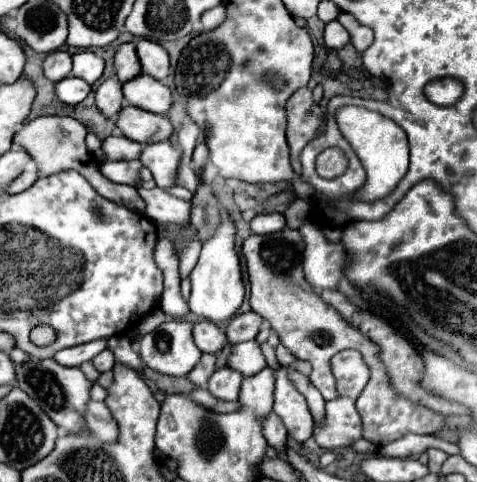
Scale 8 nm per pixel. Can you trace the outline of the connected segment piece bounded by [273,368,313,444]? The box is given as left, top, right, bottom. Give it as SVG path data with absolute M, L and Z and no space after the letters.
M285 368L277 370L273 412L283 420L285 428L287 428L287 434L295 442L305 444L313 436L313 416L307 408L307 400L287 380L287 370Z

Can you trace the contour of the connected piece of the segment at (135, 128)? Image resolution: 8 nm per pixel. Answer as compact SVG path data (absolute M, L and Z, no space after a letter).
M135 106L121 108L117 116L117 128L123 132L123 136L139 144L161 142L173 134L173 126L165 116L151 114Z

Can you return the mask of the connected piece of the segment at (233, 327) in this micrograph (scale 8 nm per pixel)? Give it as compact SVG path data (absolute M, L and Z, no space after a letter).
M247 312L247 314L237 314L225 328L227 340L229 344L239 344L239 342L247 342L247 340L255 340L255 336L259 334L263 318L255 312Z

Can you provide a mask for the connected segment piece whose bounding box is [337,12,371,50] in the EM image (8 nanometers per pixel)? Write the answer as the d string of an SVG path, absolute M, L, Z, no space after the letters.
M341 12L337 20L339 20L339 22L347 28L347 32L351 34L351 44L353 44L357 50L365 50L365 48L371 44L371 28L361 26L351 14L345 14L345 12Z

